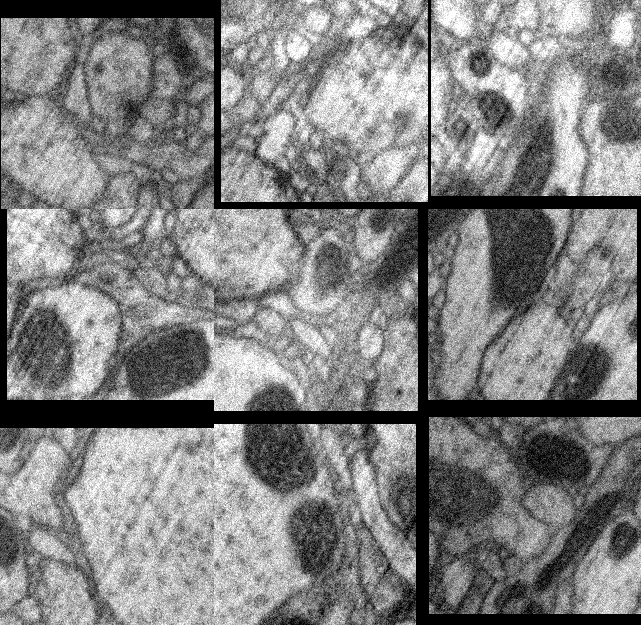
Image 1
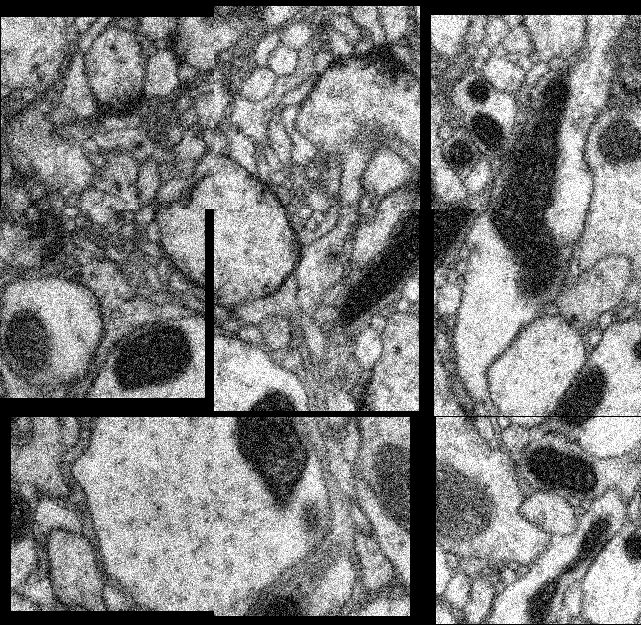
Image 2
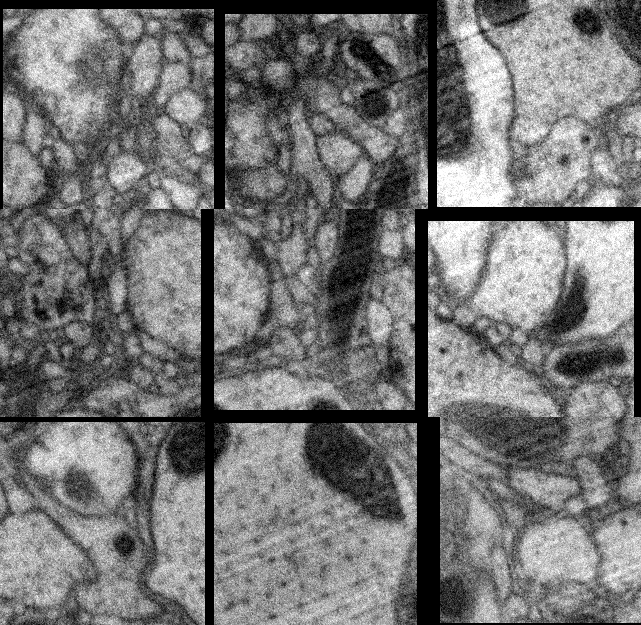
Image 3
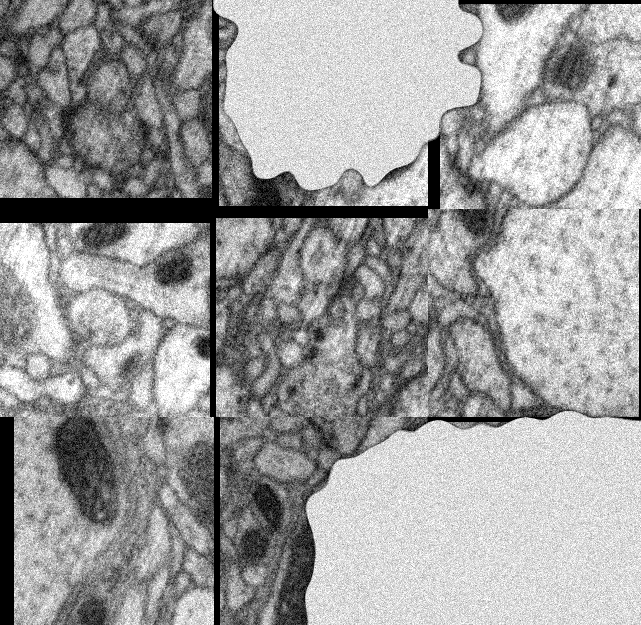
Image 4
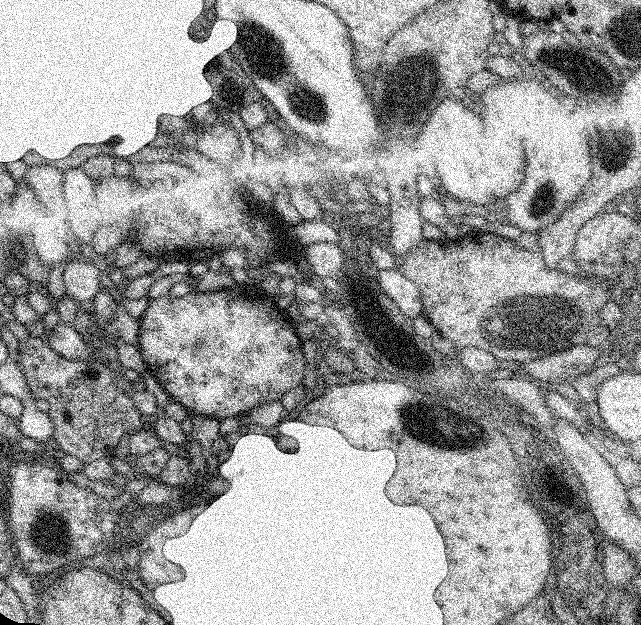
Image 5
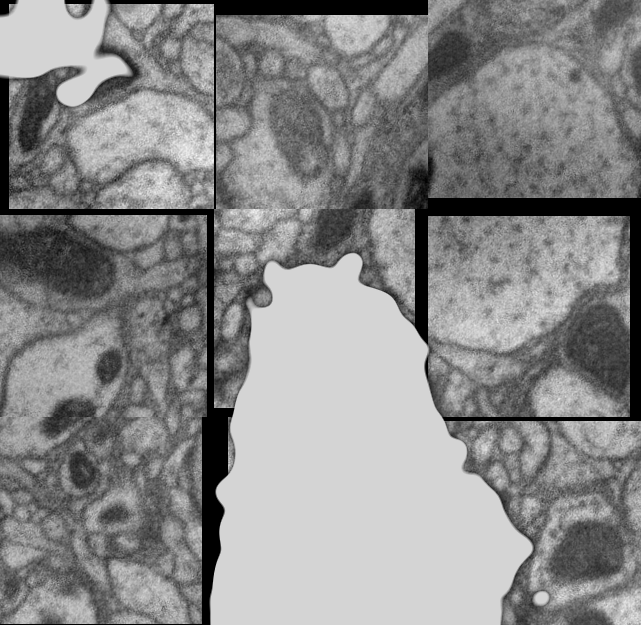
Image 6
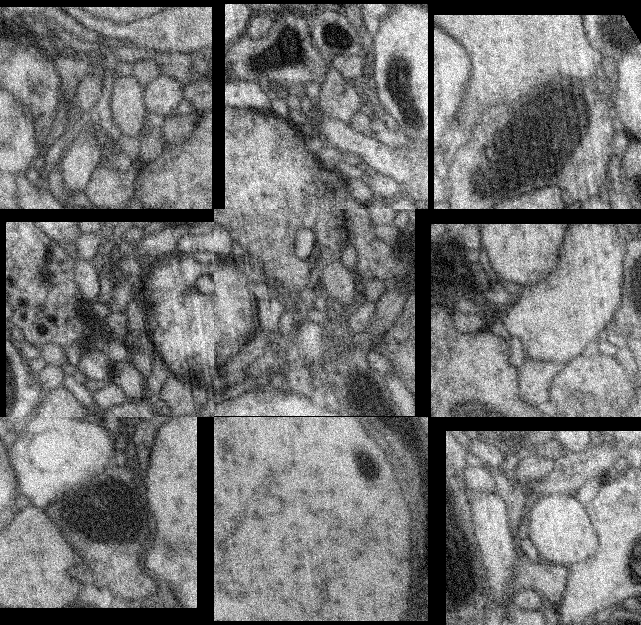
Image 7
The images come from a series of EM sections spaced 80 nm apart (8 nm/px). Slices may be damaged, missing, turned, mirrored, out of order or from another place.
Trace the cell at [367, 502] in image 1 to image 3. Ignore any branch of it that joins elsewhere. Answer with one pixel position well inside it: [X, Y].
[551, 492]

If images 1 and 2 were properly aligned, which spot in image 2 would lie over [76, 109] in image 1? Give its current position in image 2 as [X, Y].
[76, 107]

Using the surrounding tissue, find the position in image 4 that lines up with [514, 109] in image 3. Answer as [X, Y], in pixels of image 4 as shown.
[589, 12]

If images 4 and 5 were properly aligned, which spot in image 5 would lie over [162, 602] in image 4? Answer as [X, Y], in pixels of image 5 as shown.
[598, 431]

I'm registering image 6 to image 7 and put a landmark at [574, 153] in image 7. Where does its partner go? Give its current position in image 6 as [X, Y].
[26, 224]

